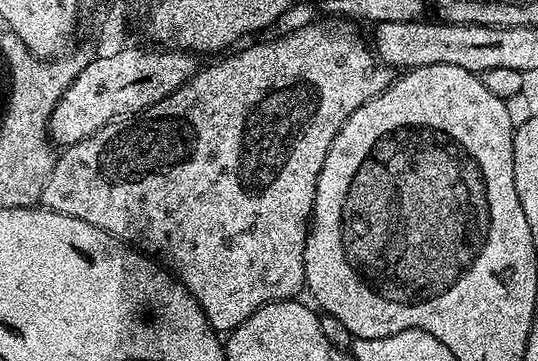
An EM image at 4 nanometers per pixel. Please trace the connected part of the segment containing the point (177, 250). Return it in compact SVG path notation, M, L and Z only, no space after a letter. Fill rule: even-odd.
M324 18L321 24L304 24L277 40L264 40L249 48L241 47L236 50L241 52L233 51L228 54L233 56L225 55L220 58L225 60L220 60L209 68L201 67L181 88L162 98L162 102L154 102L154 106L137 112L135 116L121 116L118 120L111 120L94 134L82 138L82 142L67 145L57 155L54 170L50 170L50 178L46 178L46 186L42 186L39 203L52 212L90 222L90 226L98 226L98 230L118 238L123 244L129 244L137 252L155 258L186 286L186 290L196 299L198 306L202 306L210 326L218 334L227 334L242 326L242 322L246 322L246 318L250 318L250 314L254 314L262 306L299 297L299 292L303 293L306 288L304 255L312 207L316 201L318 174L326 162L326 154L338 130L342 130L346 118L350 118L354 110L384 92L394 80L388 65L376 59L369 41L365 37L363 40L352 28L355 27L349 21Z

